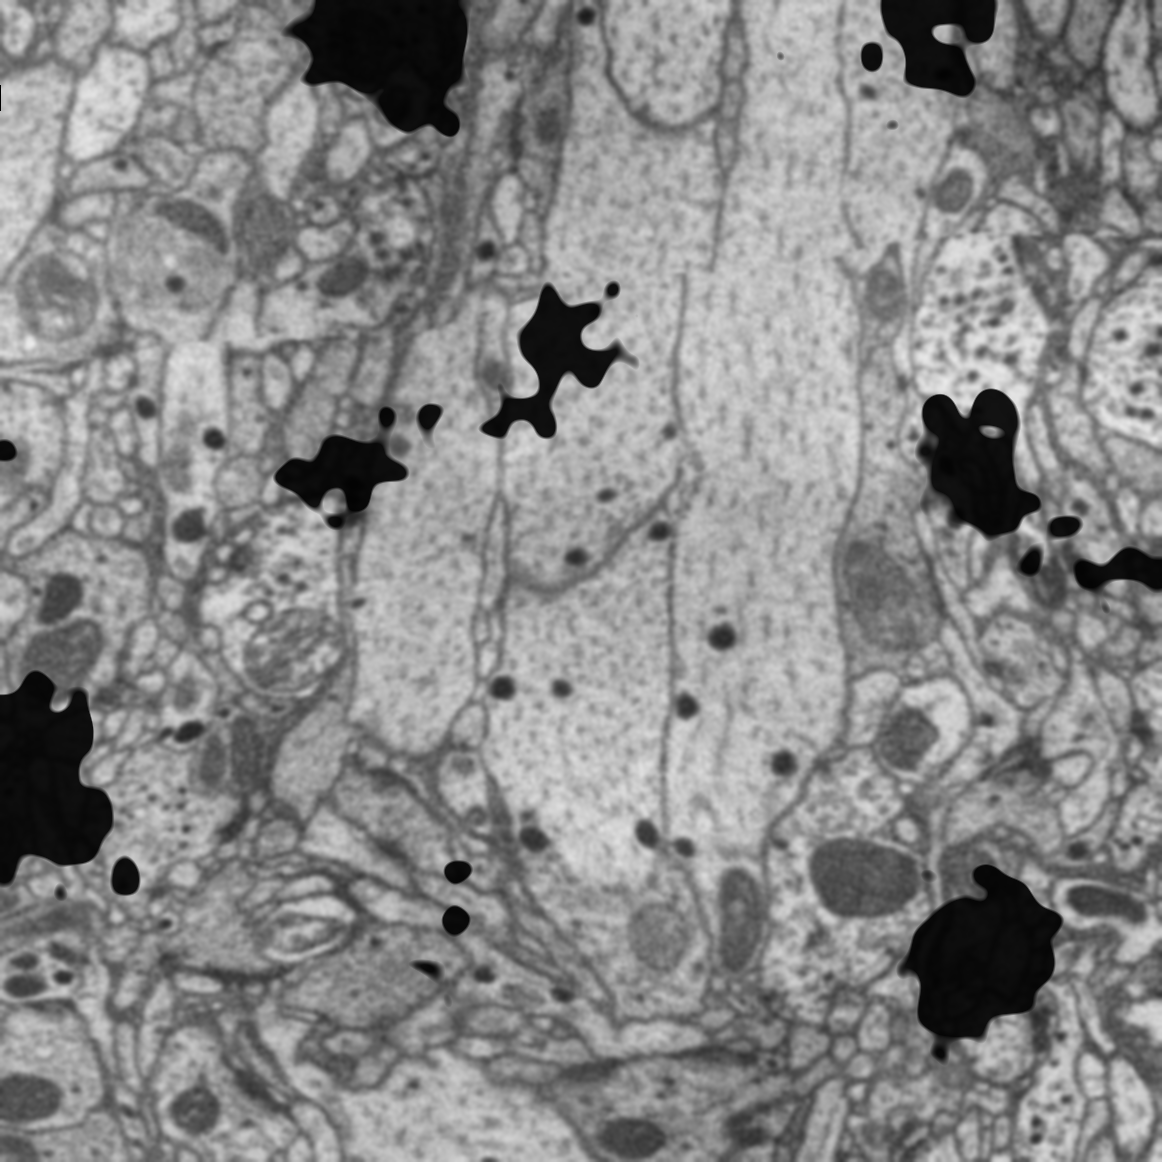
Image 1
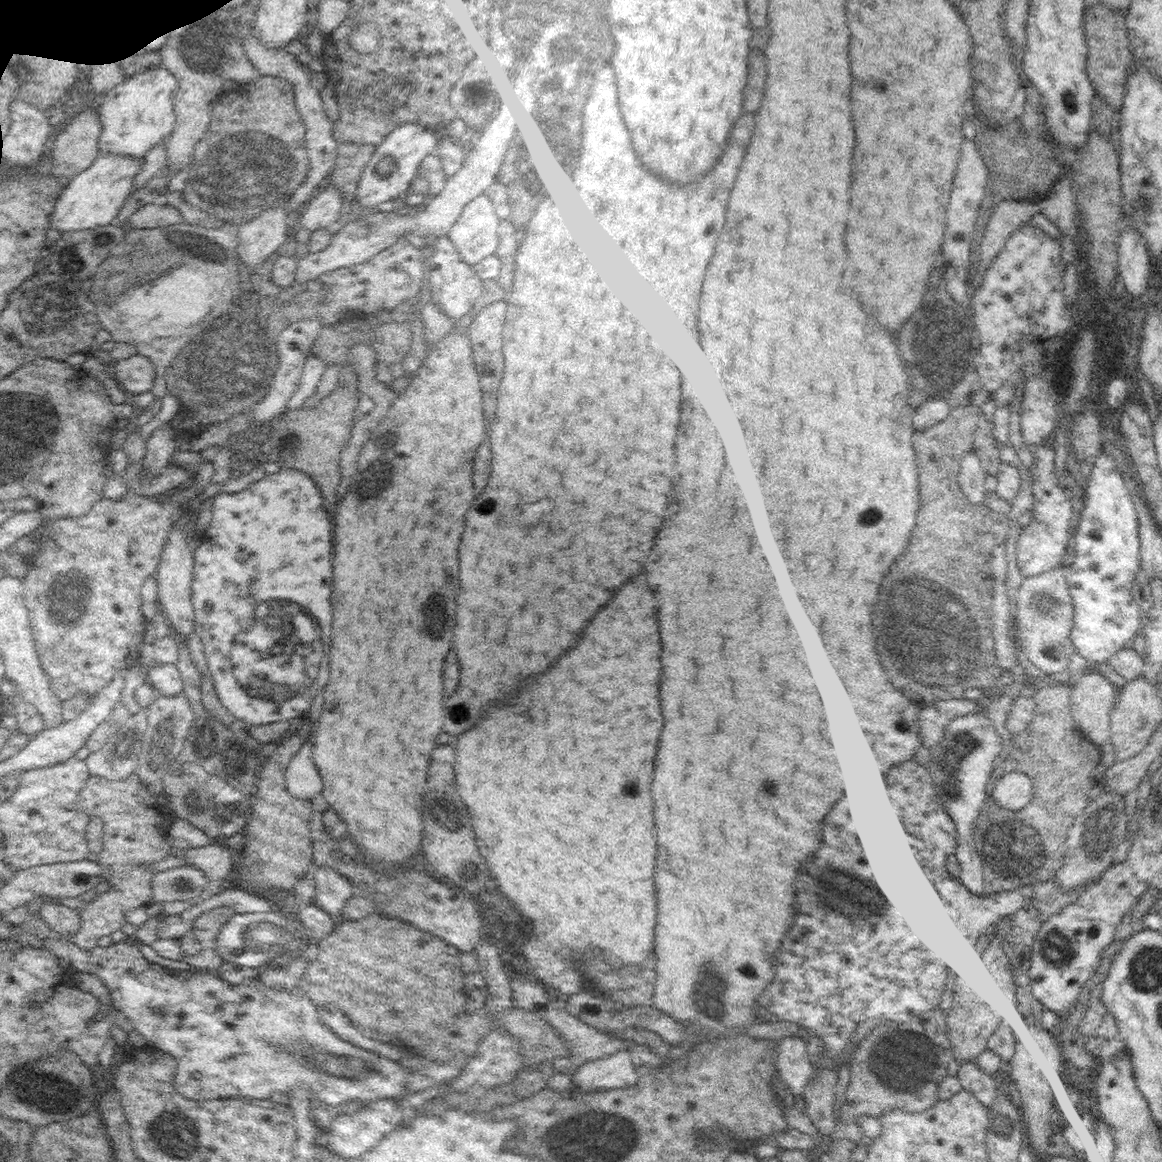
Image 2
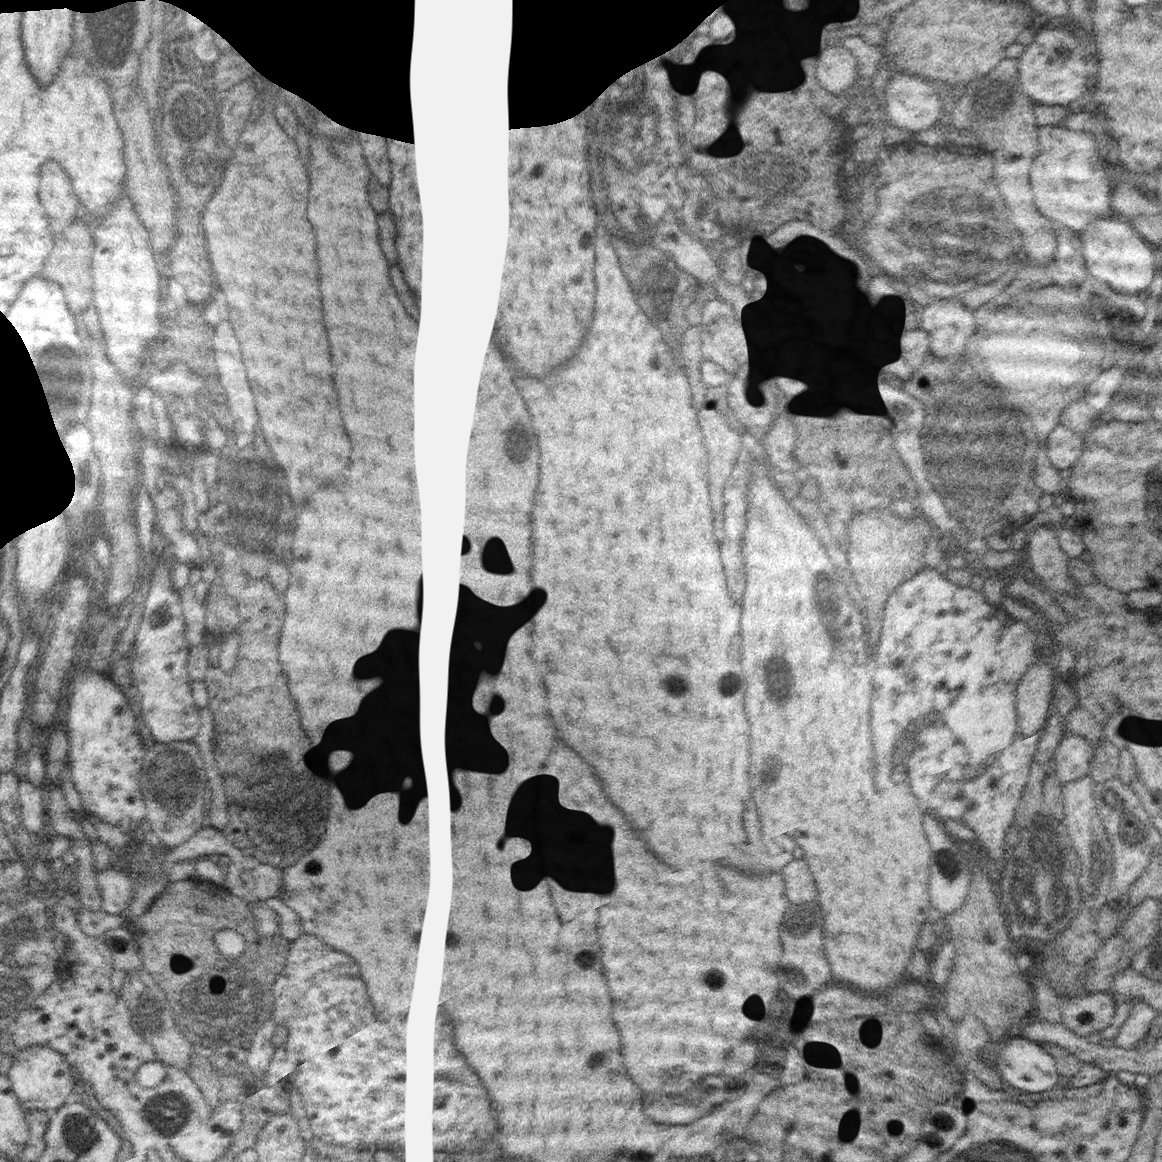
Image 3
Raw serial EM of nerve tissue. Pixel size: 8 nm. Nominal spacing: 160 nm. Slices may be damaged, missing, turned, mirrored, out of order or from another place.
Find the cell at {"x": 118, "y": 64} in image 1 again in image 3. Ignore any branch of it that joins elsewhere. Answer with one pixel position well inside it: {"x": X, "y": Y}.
{"x": 1115, "y": 251}

